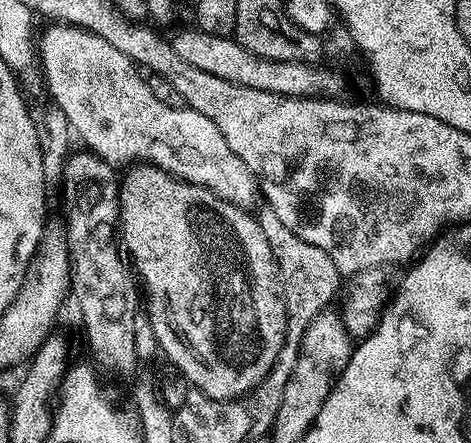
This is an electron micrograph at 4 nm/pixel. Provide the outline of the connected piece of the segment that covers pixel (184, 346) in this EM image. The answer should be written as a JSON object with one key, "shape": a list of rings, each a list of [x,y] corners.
{"shape":[[[136,163],[129,169],[132,170],[125,177],[123,174],[118,181],[118,204],[120,207],[118,233],[122,238],[123,248],[130,258],[131,268],[142,286],[142,293],[146,298],[146,312],[154,327],[154,335],[160,344],[159,352],[163,356],[165,353],[166,356],[172,357],[173,366],[171,365],[171,368],[181,378],[187,380],[191,388],[199,389],[210,399],[231,401],[243,398],[251,393],[260,384],[260,380],[272,370],[284,342],[288,339],[288,308],[284,302],[284,288],[280,285],[280,268],[274,259],[274,251],[270,251],[270,243],[262,231],[260,222],[249,210],[241,209],[233,201],[222,199],[206,187],[184,181],[173,173],[167,173],[157,165]]]}

